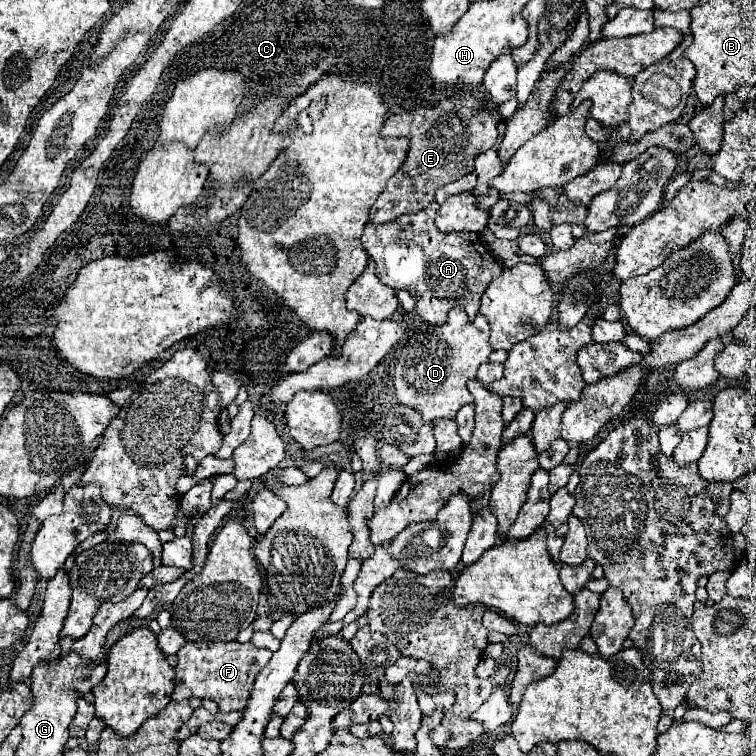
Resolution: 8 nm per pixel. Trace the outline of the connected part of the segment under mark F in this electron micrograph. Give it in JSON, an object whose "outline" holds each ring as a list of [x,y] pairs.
{"outline":[[[186,643],[178,653],[174,691],[170,701],[182,701],[190,697],[212,699],[220,711],[242,711],[246,699],[252,693],[256,675],[262,671],[273,655],[268,649],[258,649],[252,643]]]}

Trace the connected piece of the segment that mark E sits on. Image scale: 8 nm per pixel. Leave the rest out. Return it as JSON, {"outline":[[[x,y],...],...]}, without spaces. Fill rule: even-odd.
{"outline":[[[446,87],[444,109],[418,109],[414,113],[398,113],[389,117],[380,135],[384,139],[403,138],[410,141],[404,165],[390,177],[386,189],[380,193],[370,209],[370,223],[388,223],[400,215],[422,211],[434,201],[434,191],[474,171],[474,157],[492,149],[498,141],[496,107],[484,99],[480,87]]]}

